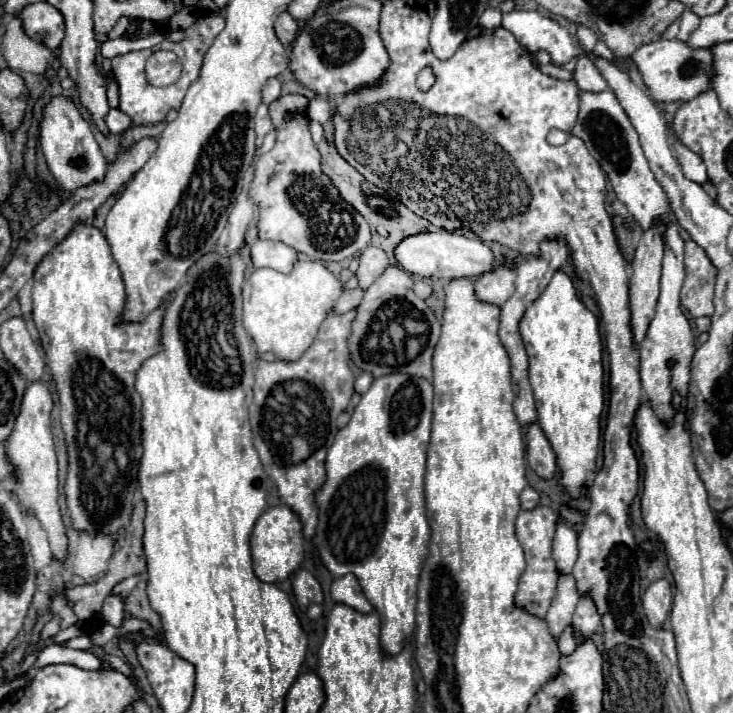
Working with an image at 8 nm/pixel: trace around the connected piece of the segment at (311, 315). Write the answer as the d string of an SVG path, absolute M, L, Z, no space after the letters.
M296 260L290 274L256 268L242 286L244 328L258 352L272 352L280 360L298 360L314 342L326 312L342 294L342 282L316 260Z

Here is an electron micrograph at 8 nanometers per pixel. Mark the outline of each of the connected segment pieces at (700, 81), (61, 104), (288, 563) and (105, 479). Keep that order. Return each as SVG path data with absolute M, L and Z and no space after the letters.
M654 40L650 44L640 46L632 54L632 62L644 78L644 86L648 94L656 102L676 102L690 100L700 92L708 90L708 80L712 76L712 54L708 48L692 50L682 40Z
M64 96L52 98L52 102L44 108L44 120L40 124L40 146L50 174L60 184L60 188L68 192L74 192L82 186L90 186L94 182L102 182L106 176L108 164L100 154L100 148L90 132L88 122L80 116L74 102Z
M288 506L268 508L254 524L250 547L256 578L262 582L284 582L304 560L304 536L298 516Z
M76 224L70 236L38 264L34 278L32 318L40 332L42 348L56 382L60 422L68 448L68 476L64 492L72 528L78 532L102 532L116 544L120 532L130 524L134 508L132 500L140 490L138 470L142 460L142 408L140 414L132 414L132 396L128 396L128 390L134 390L136 372L142 362L162 350L164 310L174 300L174 292L168 294L164 302L142 322L126 322L126 290L120 268L112 258L106 236L88 224Z

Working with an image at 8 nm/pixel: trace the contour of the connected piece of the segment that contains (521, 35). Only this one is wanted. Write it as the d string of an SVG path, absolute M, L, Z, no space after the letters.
M506 12L502 26L510 30L526 50L546 50L554 66L564 66L576 58L576 36L556 18L542 12Z

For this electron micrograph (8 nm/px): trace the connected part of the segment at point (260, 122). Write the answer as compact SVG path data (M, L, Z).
M260 104L258 106L258 112L256 112L256 134L258 134L258 140L256 140L256 146L262 144L262 138L264 134L268 134L272 130L272 120L268 116L268 106L266 104Z

